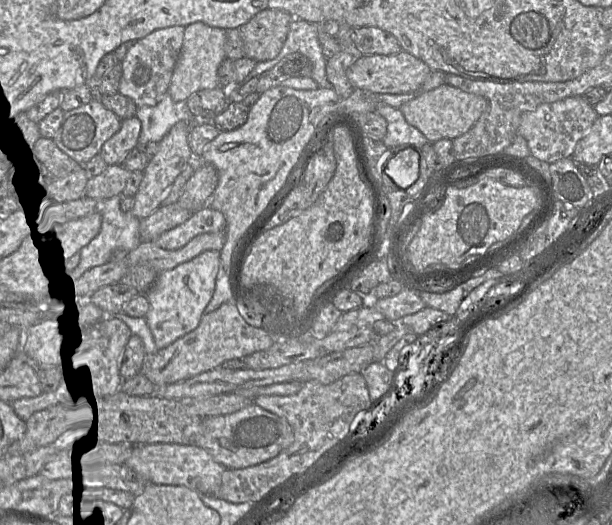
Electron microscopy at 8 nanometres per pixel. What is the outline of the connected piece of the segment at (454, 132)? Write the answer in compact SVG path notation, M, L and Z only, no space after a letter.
M443 84L403 104L399 110L408 124L417 128L429 142L440 139L455 139L469 131L487 110L488 101L480 95L464 92Z

